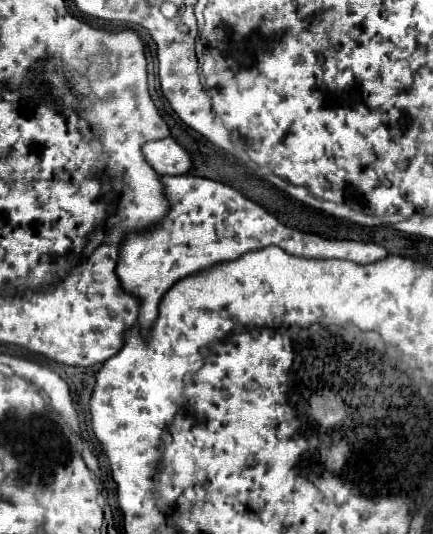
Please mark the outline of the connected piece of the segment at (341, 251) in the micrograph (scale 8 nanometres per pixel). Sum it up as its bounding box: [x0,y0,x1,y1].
[116,174,388,330]

